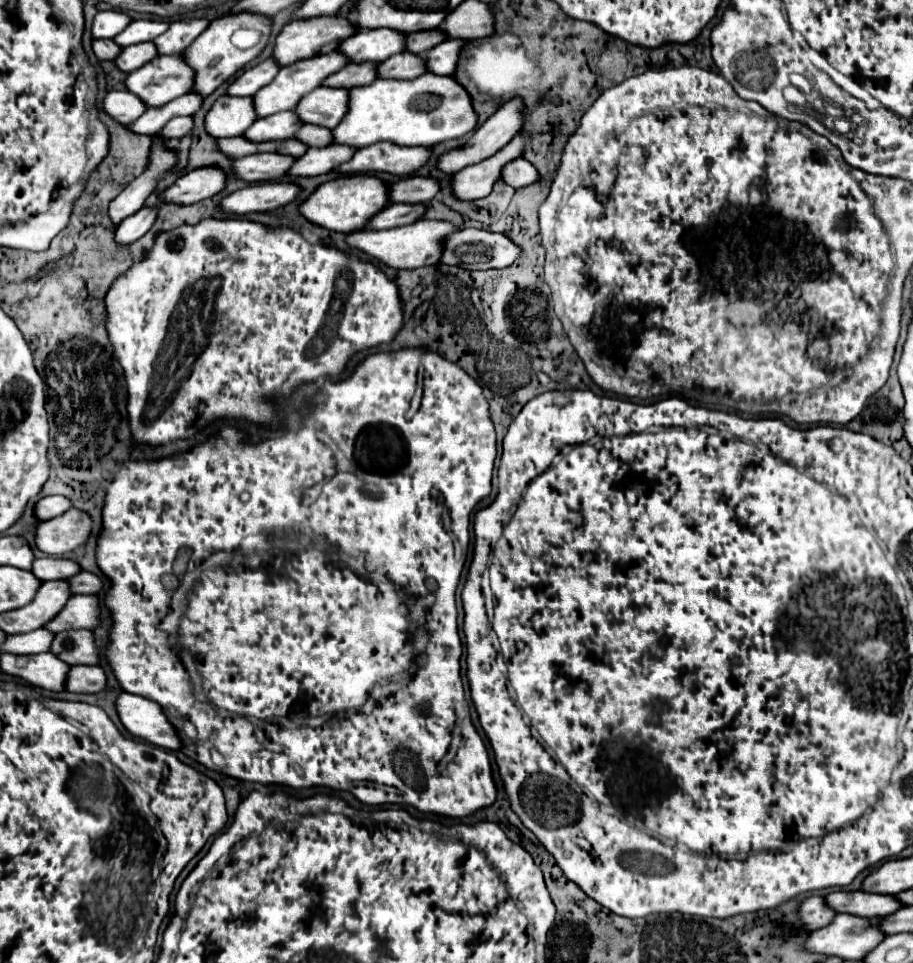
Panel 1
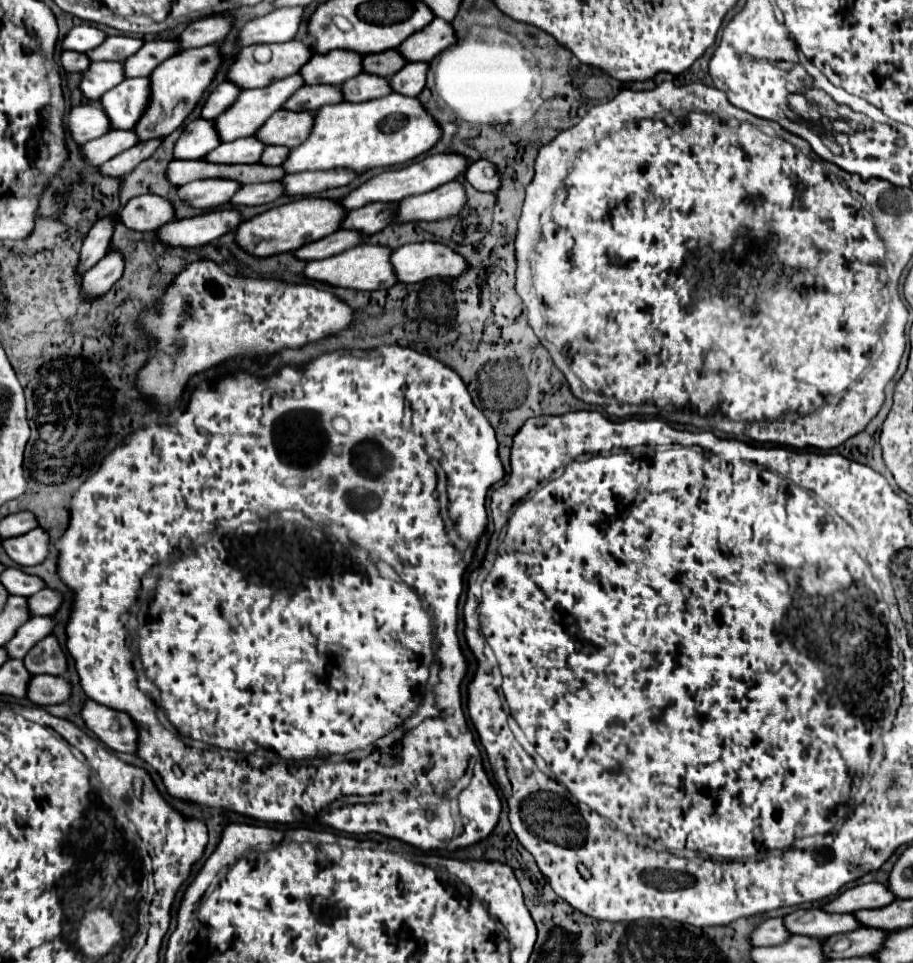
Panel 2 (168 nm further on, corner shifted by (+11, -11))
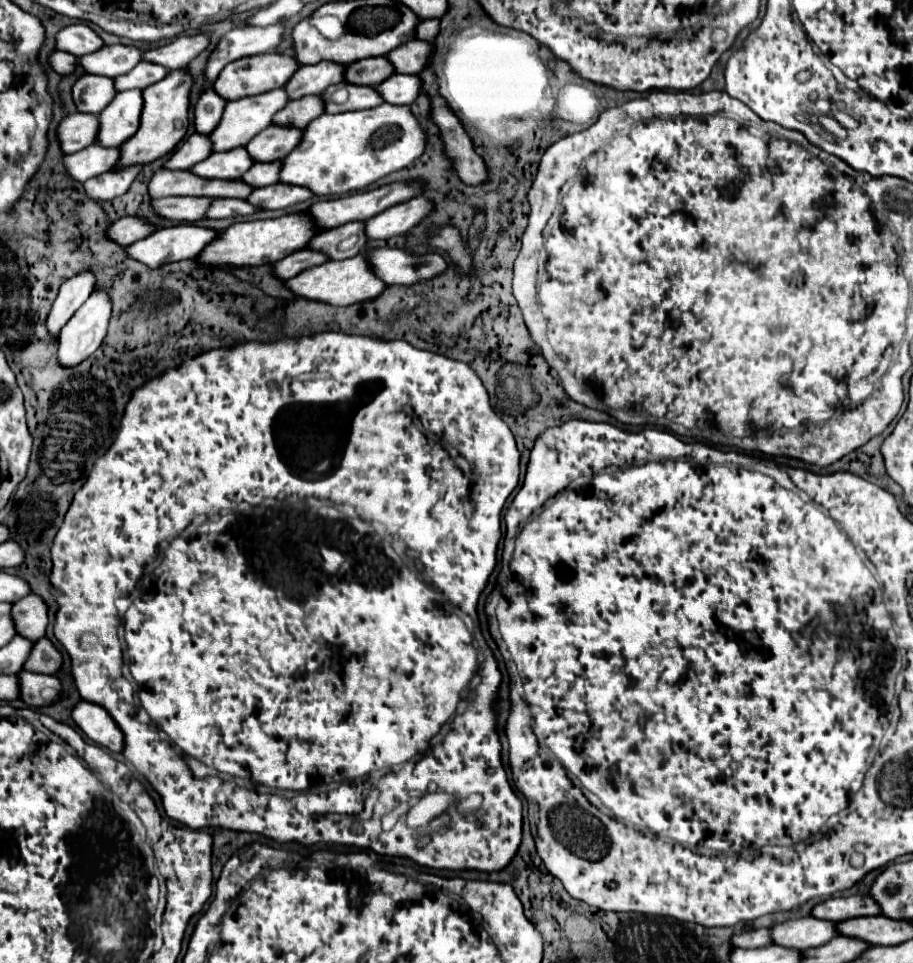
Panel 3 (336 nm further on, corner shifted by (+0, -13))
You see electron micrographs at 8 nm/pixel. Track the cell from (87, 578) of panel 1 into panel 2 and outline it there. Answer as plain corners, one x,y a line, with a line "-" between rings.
43,588
41,592
29,596
29,612
31,616
51,616
61,606
61,596
55,590

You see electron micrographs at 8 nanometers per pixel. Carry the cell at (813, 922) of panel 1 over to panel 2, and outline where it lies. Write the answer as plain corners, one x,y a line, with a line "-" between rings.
769,918
761,922
749,936
751,946
773,946
787,940
791,934
783,926
783,918

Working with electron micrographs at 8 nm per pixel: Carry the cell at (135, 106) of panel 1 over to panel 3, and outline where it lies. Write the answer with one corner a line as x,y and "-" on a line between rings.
76,112
66,116
58,126
58,140
62,146
62,152
74,154
90,144
96,142
100,130
100,122
96,114

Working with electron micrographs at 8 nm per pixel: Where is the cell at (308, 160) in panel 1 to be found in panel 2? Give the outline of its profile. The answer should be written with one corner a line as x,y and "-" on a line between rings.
269,182
269,184
247,184
241,186
229,204
233,206
261,206
277,200
281,196
283,186
279,182

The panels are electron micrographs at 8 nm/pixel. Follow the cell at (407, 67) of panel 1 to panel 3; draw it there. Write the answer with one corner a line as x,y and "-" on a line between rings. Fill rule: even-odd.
336,84
336,86
330,86
328,90
322,92
322,98
328,102
326,104
326,112
330,114
338,114
338,112
348,112
348,110
366,110
366,108
376,108
384,102
384,98
380,96
380,92
374,88
374,86
356,86
356,84
-
338,88
348,88
350,96
344,104
336,104
332,102
332,94
338,90

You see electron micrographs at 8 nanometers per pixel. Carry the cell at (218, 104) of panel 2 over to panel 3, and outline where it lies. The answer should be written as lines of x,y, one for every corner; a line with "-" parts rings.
208,88
194,110
194,118
196,118
196,132
200,134
210,134
214,130
214,126
220,122
220,116
224,114
226,108
226,100
214,92
214,88

